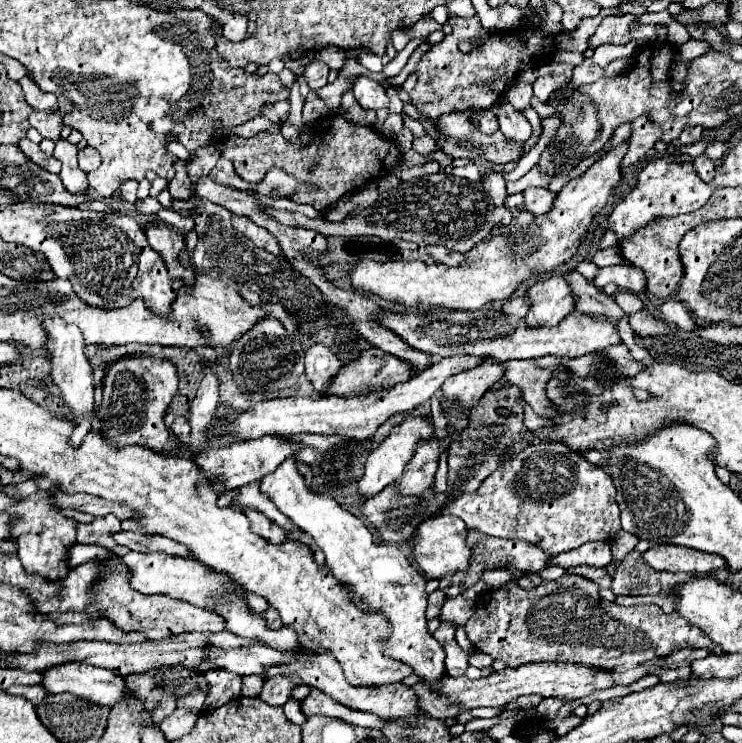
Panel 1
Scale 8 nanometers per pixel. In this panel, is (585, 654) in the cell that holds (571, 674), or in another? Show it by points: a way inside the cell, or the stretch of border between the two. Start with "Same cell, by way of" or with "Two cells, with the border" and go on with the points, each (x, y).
Two cells, with the border (507, 667), (518, 668), (530, 663), (574, 664), (585, 665), (592, 669), (623, 673), (644, 664), (646, 661), (651, 661), (653, 658), (662, 659)

